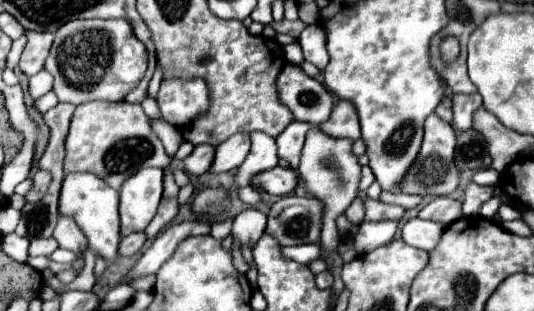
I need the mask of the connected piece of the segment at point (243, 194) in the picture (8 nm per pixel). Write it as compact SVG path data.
M251 185L249 187L241 187L239 189L239 197L241 197L243 203L247 203L251 207L257 207L261 203L261 193L255 187L251 187Z

